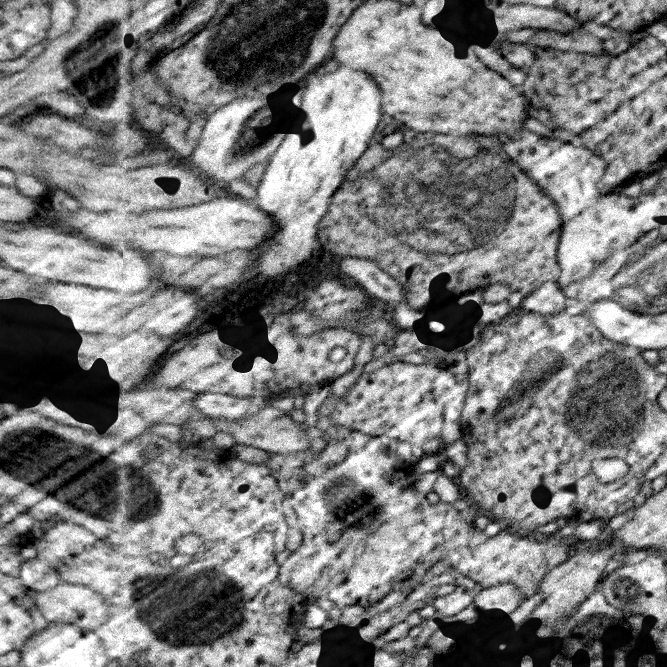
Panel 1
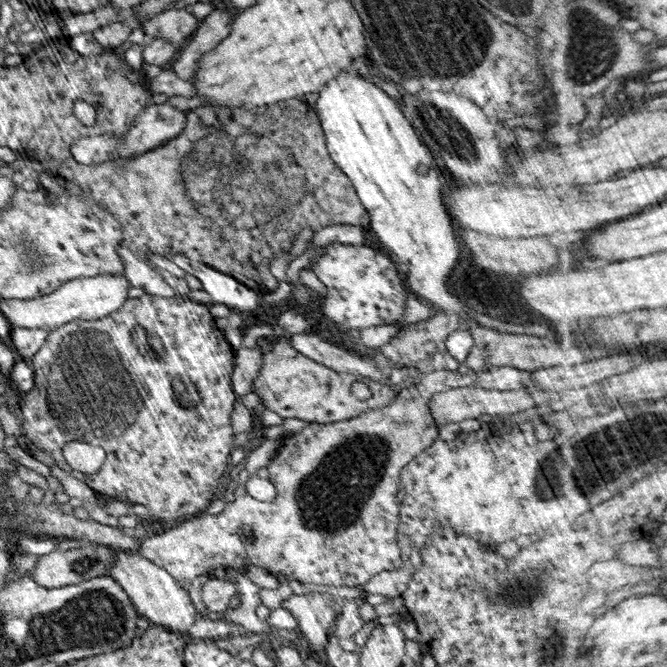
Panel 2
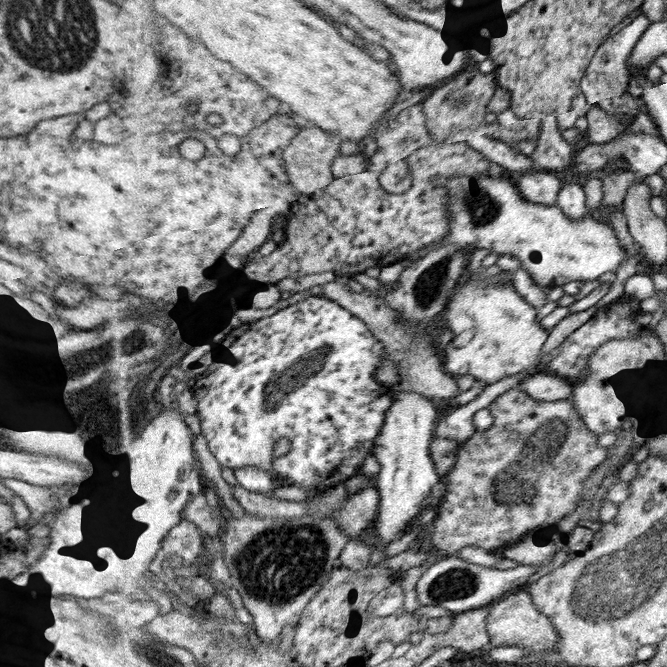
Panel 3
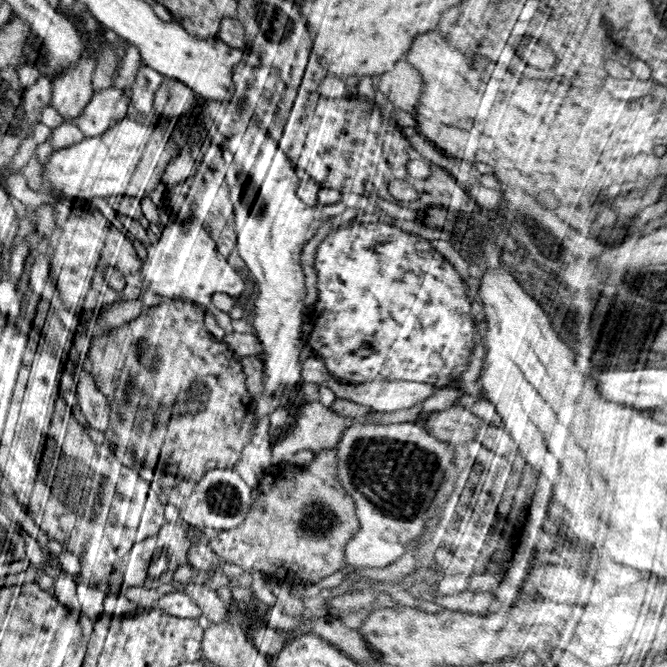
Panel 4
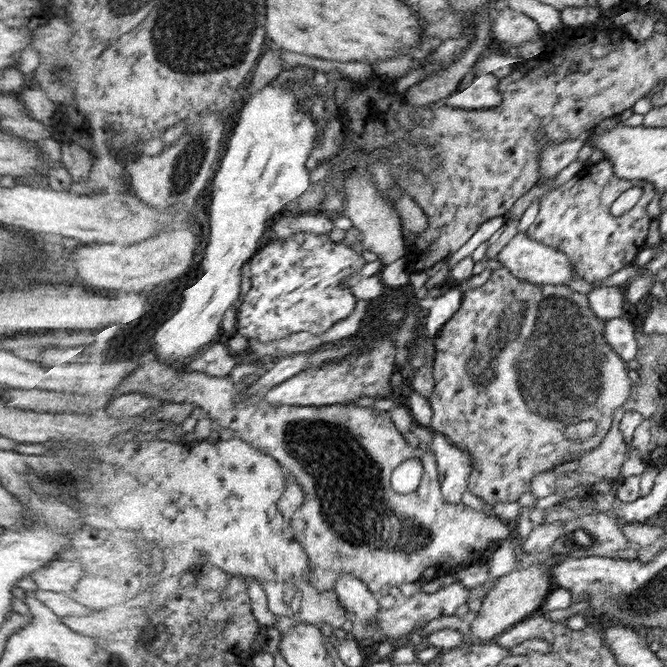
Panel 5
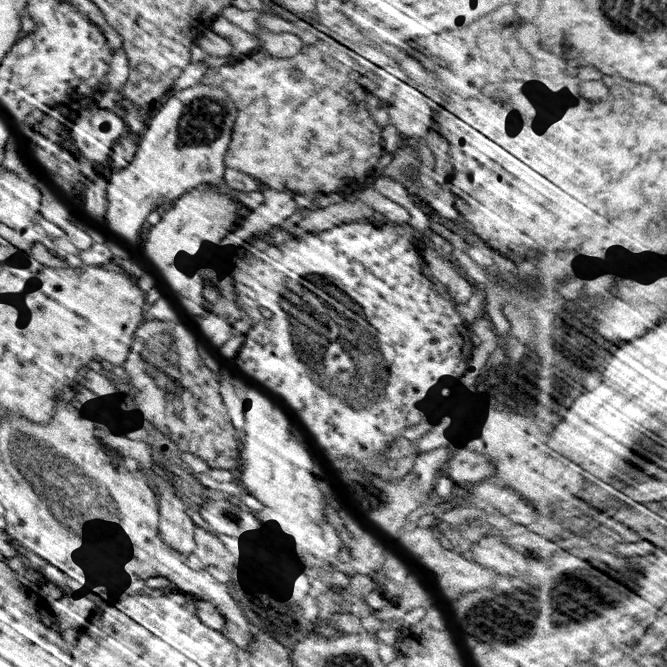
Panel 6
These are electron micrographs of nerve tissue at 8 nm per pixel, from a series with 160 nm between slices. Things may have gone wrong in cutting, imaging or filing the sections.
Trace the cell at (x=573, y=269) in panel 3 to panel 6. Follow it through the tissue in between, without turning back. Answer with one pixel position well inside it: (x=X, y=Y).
(x=185, y=144)

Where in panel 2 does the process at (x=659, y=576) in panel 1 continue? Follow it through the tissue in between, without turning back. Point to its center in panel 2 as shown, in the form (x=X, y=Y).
(x=67, y=567)

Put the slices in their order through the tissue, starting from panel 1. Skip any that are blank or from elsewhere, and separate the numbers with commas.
1, 2, 5, 4, 3, 6

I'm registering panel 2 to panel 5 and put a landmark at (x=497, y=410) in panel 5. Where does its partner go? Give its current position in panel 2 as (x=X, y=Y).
(x=175, y=433)

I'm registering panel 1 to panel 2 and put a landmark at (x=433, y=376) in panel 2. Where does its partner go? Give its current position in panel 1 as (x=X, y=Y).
(x=256, y=396)

